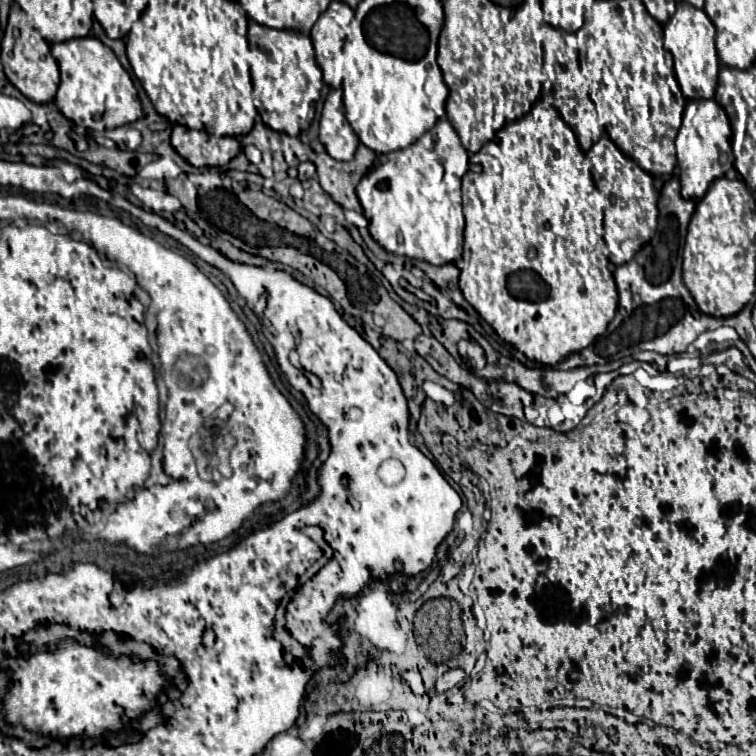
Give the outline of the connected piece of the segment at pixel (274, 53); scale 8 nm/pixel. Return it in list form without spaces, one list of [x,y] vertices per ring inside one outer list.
[[[249,21],[249,65],[253,89],[261,99],[263,111],[259,111],[263,123],[273,131],[299,135],[306,130],[314,116],[314,104],[319,101],[323,77],[315,63],[313,43],[307,35],[295,31],[277,31]]]

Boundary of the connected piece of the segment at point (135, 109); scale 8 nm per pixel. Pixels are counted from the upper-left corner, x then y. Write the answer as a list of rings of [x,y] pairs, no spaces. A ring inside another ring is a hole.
[[[81,37],[55,43],[51,45],[51,55],[59,63],[61,71],[61,85],[55,95],[55,105],[69,121],[85,129],[105,131],[135,123],[141,117],[141,103],[129,73],[99,39]]]

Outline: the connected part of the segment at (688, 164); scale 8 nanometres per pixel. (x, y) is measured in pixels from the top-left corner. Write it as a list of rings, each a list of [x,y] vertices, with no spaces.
[[[714,99],[689,101],[683,113],[681,129],[675,139],[680,193],[685,199],[701,199],[709,185],[733,167],[731,123],[725,109]]]

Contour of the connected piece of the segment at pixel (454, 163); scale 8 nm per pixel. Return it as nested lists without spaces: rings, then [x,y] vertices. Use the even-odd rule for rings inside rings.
[[[443,117],[413,145],[379,155],[377,165],[357,185],[357,197],[369,219],[371,237],[391,253],[427,261],[431,265],[455,263],[463,251],[465,219],[461,213],[461,177],[467,173],[469,155],[463,149],[455,129]]]

